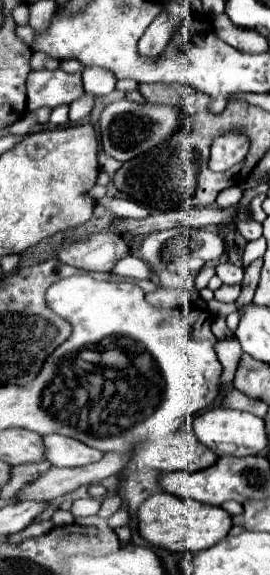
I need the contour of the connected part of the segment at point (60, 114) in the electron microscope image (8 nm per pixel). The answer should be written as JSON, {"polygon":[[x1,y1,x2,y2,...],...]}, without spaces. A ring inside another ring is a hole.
{"polygon":[[69,105,55,107,55,109,51,111,51,119,49,119,49,121,51,121,53,125,67,125,67,123,69,123,67,113,69,113]]}

